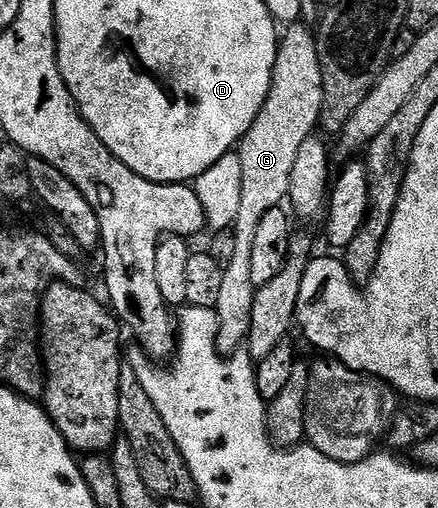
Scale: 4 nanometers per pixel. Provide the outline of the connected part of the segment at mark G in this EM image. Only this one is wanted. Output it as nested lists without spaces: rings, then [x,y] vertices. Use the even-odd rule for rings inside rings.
[[[302,22],[290,24],[282,32],[279,40],[279,52],[275,68],[271,74],[271,88],[267,94],[267,100],[263,103],[263,108],[259,111],[259,116],[253,121],[253,125],[247,130],[246,135],[242,136],[241,142],[237,147],[237,154],[241,163],[241,209],[237,213],[233,224],[234,243],[231,251],[231,260],[226,260],[223,276],[221,277],[221,294],[217,296],[217,301],[213,308],[219,328],[217,329],[217,341],[219,354],[227,357],[240,350],[241,345],[246,344],[247,334],[251,328],[251,314],[253,313],[253,301],[255,300],[256,285],[251,280],[251,253],[253,251],[253,233],[261,225],[263,215],[271,210],[278,208],[279,203],[288,198],[287,190],[291,180],[291,170],[297,149],[307,139],[312,138],[311,131],[321,123],[323,113],[323,74],[319,64],[319,50],[315,44],[316,36]]]

